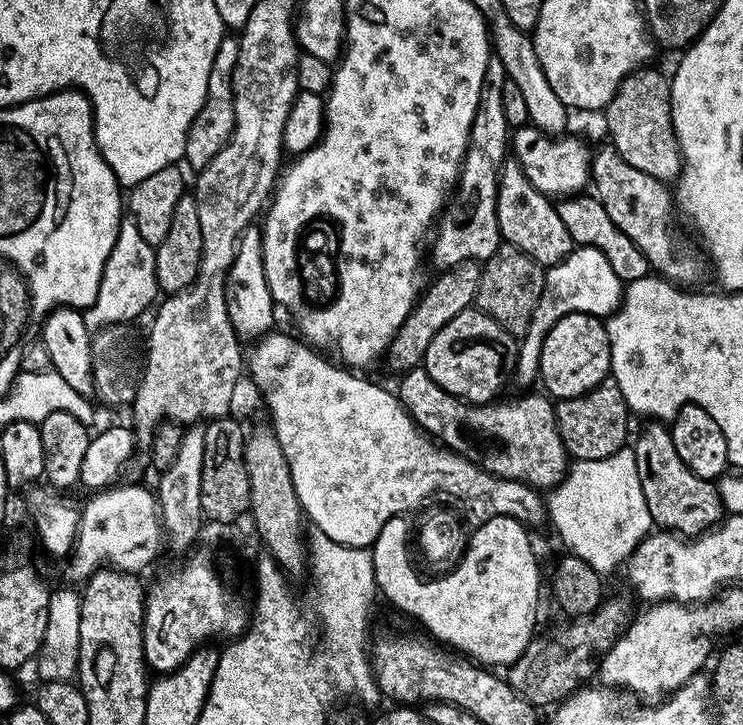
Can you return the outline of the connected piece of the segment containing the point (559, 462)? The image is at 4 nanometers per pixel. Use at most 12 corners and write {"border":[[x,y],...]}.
{"border":[[423,368],[399,377],[433,441],[551,490],[570,457],[547,395],[470,404]]}

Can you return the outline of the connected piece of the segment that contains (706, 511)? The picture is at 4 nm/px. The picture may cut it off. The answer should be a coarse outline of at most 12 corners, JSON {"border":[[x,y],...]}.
{"border":[[663,423],[634,443],[653,525],[704,535],[726,512]]}

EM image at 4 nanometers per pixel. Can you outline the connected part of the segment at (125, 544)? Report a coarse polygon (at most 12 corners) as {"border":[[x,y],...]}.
{"border":[[136,484],[79,509],[68,580],[139,573],[160,552],[158,501]]}

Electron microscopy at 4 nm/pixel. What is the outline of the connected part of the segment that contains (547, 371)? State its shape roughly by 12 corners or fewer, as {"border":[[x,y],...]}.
{"border":[[566,314],[542,342],[539,383],[557,401],[609,379],[605,321]]}

